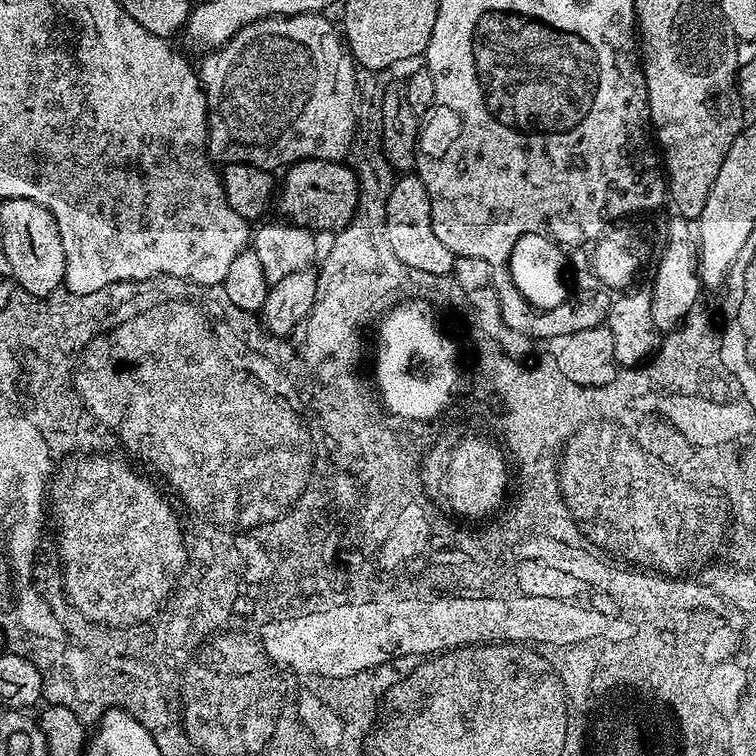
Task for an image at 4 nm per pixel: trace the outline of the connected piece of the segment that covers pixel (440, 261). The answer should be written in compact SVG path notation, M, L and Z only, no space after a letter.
M400 174L395 177L396 185L387 189L386 202L386 242L388 251L399 262L415 270L427 273L446 275L453 271L454 257L452 252L442 242L438 242L438 234L434 234L434 226L430 218L430 198L426 186L415 174Z

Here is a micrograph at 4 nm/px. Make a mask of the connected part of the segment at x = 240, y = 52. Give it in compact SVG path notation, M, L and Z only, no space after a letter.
M307 12L297 16L266 16L247 24L234 38L225 42L224 47L215 54L208 54L204 65L199 65L198 75L204 86L204 97L208 100L208 155L221 165L249 164L265 170L287 169L289 164L299 160L339 160L349 155L358 131L358 65L349 52L341 33L327 20L327 15Z

